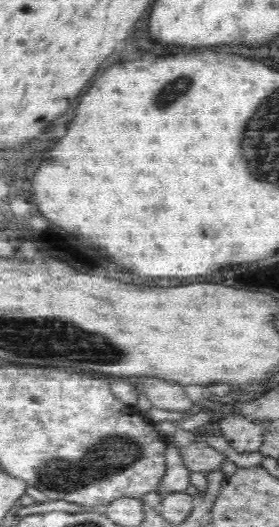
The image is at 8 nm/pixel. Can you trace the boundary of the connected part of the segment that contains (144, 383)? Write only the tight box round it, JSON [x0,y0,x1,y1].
[136,378,200,411]

